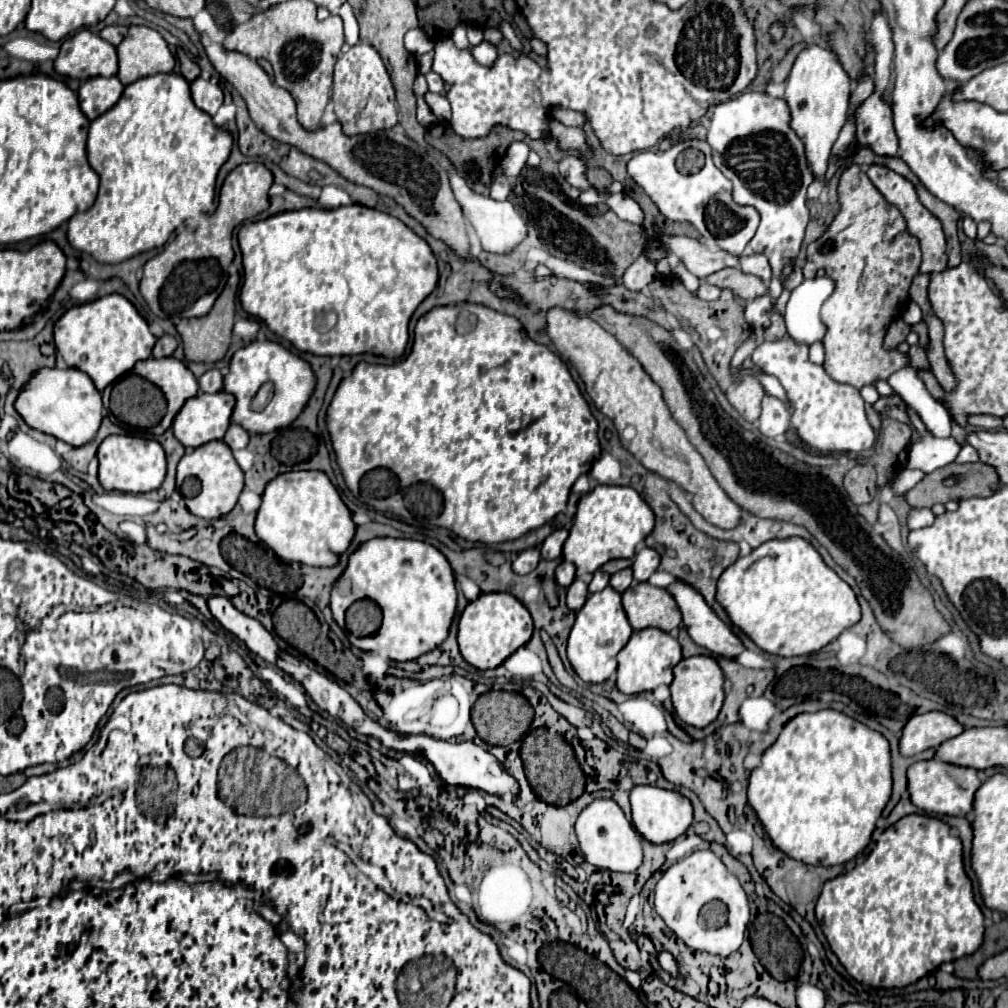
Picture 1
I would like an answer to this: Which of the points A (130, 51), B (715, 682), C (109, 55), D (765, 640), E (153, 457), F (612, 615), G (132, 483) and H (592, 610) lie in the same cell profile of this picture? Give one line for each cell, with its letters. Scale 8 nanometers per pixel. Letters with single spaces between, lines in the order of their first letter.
A
B
C
D
E G
F H

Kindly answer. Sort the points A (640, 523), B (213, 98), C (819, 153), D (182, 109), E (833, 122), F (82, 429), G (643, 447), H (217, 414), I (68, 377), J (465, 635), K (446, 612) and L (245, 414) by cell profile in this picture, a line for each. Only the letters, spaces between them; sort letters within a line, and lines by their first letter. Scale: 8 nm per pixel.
A
B
C E
D
F I
G
H
J
K
L

